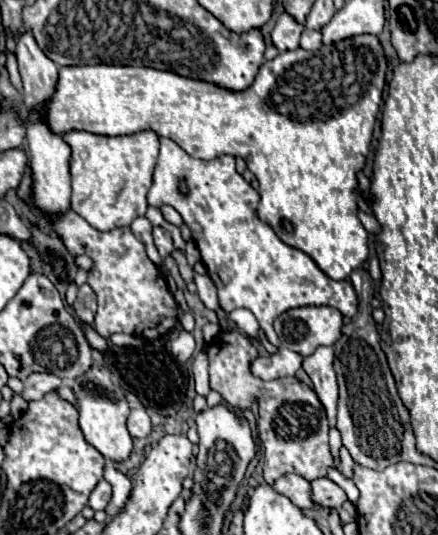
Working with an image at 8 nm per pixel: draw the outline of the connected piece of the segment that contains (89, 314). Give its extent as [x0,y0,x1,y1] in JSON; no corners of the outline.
[74,284,96,324]

